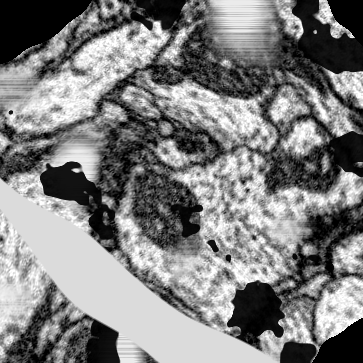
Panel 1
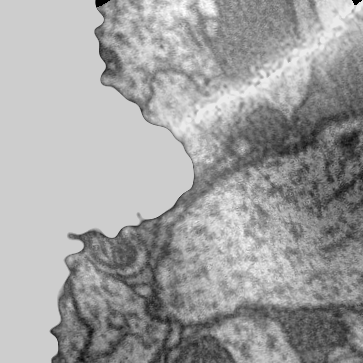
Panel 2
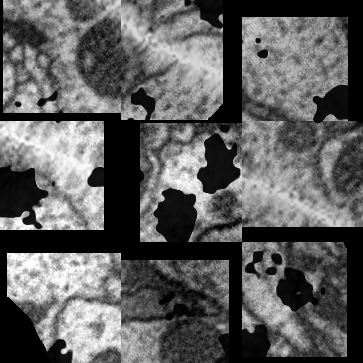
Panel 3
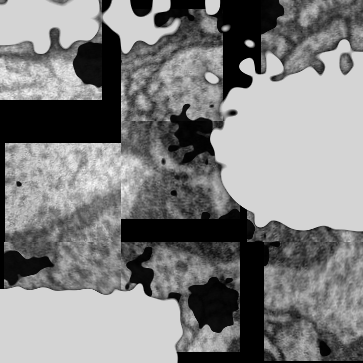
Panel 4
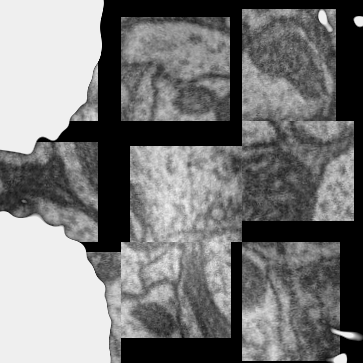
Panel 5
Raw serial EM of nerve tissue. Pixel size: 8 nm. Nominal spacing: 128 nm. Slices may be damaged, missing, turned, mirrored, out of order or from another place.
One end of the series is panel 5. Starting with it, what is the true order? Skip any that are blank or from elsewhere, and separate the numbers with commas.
5, 1, 3, 4, 2

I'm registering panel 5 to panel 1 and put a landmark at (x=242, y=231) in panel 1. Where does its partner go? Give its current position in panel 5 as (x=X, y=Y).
(x=206, y=150)

